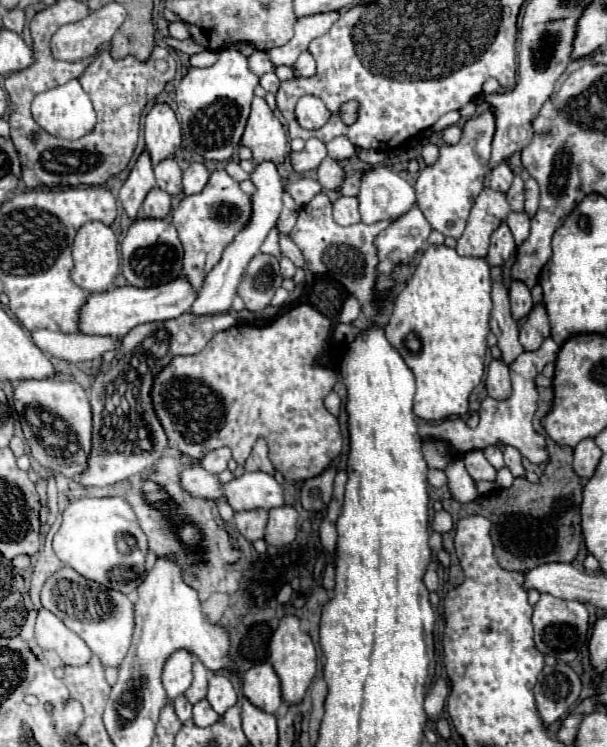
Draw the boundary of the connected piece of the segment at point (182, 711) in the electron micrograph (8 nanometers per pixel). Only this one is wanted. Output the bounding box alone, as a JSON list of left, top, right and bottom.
[174,697,192,723]

